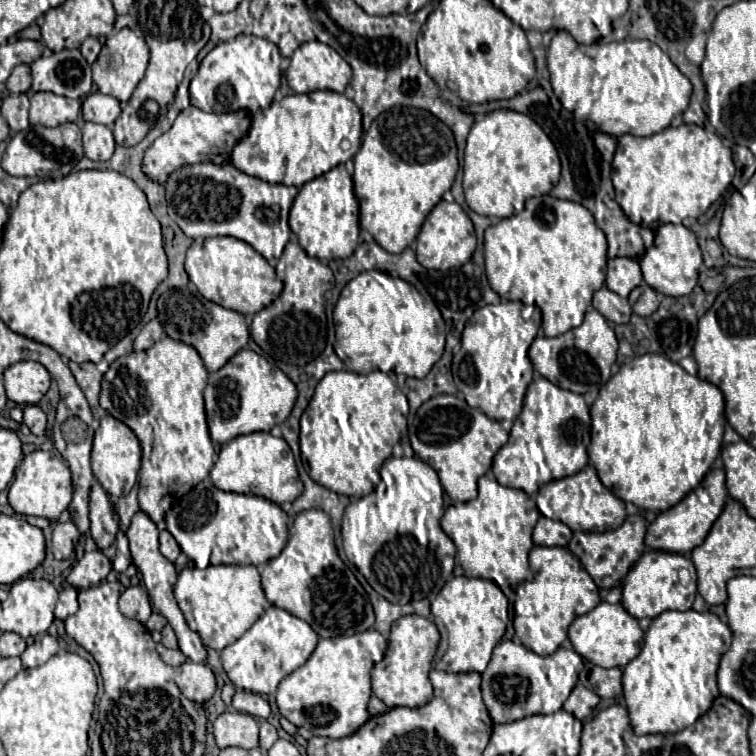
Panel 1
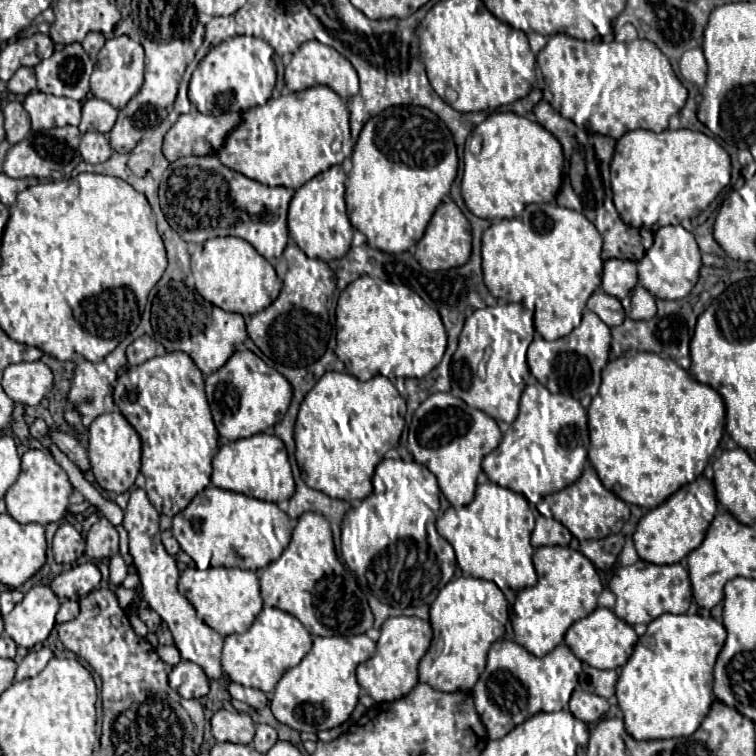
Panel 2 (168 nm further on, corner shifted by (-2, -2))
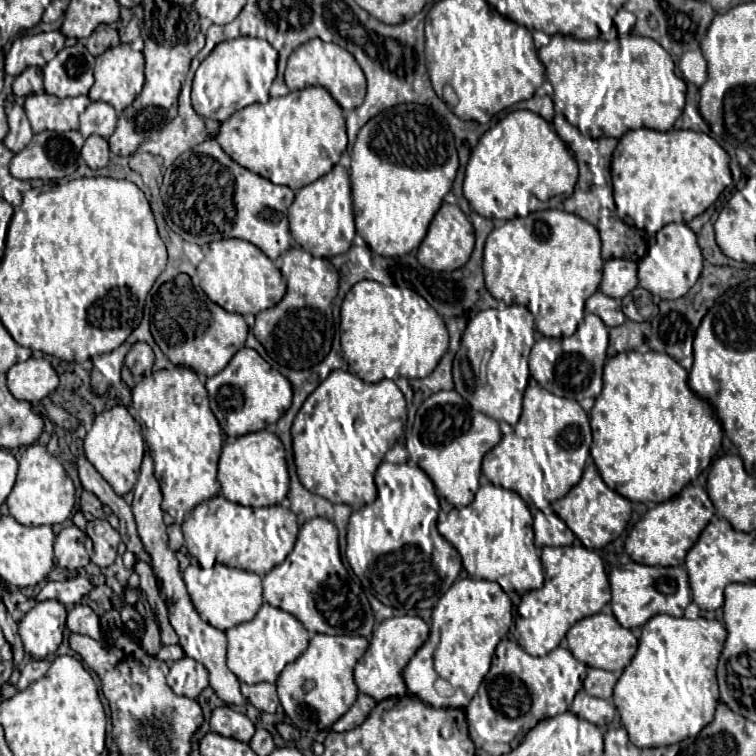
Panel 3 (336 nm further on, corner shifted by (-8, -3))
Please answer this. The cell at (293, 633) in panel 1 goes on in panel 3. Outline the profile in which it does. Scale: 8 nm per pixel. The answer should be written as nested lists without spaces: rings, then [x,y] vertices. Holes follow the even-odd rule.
[[[263,603],[257,615],[247,621],[239,623],[225,631],[227,635],[227,667],[243,681],[243,683],[261,683],[269,681],[275,683],[279,673],[287,663],[293,663],[309,643],[309,633],[305,627],[289,613]]]

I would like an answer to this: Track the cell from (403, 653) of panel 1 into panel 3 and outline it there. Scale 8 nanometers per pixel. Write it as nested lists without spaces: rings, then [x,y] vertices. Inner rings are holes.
[[[391,617],[381,621],[373,629],[373,637],[369,641],[369,647],[365,655],[355,665],[355,683],[357,689],[365,695],[371,695],[375,701],[383,701],[389,697],[401,697],[405,695],[405,683],[403,683],[403,667],[407,665],[407,659],[415,655],[415,651],[427,641],[429,625],[421,617]]]

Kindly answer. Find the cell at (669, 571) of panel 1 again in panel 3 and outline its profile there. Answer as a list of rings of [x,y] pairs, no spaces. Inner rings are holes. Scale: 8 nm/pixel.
[[[631,561],[627,565],[611,569],[609,585],[611,585],[613,615],[625,629],[639,627],[659,613],[683,617],[685,607],[691,603],[689,577],[683,567],[649,567]]]

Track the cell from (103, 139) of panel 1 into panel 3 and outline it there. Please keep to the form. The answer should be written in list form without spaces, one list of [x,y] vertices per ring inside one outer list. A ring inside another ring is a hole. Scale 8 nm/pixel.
[[[91,135],[85,139],[83,149],[81,149],[81,157],[83,161],[91,167],[91,169],[101,169],[109,163],[109,147],[107,141],[99,135]]]

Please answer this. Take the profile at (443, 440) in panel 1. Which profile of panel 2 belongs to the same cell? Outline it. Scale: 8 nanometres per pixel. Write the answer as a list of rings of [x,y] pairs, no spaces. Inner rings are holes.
[[[447,392],[431,394],[413,416],[413,424],[409,428],[409,444],[407,450],[413,454],[417,462],[429,466],[439,480],[441,492],[451,502],[453,508],[467,506],[475,498],[477,476],[481,474],[481,462],[485,454],[493,452],[501,444],[501,430],[493,418],[485,412],[469,408],[461,398],[455,398]]]

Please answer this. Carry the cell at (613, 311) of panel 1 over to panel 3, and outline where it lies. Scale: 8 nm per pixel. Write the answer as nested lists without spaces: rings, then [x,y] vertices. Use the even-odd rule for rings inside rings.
[[[597,291],[595,295],[591,295],[585,301],[585,311],[595,313],[597,317],[601,317],[607,327],[617,327],[617,325],[621,325],[625,321],[625,315],[621,311],[621,303],[617,299],[613,299],[613,297],[603,295],[601,291]]]

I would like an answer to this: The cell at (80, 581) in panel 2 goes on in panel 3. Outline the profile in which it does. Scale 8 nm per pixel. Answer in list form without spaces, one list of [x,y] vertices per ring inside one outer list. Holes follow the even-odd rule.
[[[73,577],[67,581],[47,581],[47,585],[35,595],[35,601],[55,599],[63,605],[79,605],[81,599],[91,591],[91,581],[87,577]]]

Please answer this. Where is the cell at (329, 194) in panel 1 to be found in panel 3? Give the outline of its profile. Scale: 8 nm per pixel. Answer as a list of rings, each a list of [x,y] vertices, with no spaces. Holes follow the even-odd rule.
[[[335,165],[315,183],[309,183],[297,191],[289,207],[289,227],[293,239],[315,257],[325,257],[325,259],[335,257],[351,247],[351,241],[355,237],[355,223],[353,223],[351,183],[345,167]]]

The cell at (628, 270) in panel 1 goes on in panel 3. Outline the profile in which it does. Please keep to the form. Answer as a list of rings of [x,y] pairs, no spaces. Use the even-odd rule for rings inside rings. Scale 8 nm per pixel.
[[[609,259],[603,267],[601,293],[613,299],[625,297],[637,287],[637,263],[631,259]]]

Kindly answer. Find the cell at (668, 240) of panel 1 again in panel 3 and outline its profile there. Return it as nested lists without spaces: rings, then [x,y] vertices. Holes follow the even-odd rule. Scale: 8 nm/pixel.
[[[669,223],[657,233],[655,243],[649,247],[647,255],[639,261],[637,279],[643,289],[661,299],[679,299],[695,285],[695,281],[701,275],[701,269],[703,255],[697,245],[695,233],[685,223]]]

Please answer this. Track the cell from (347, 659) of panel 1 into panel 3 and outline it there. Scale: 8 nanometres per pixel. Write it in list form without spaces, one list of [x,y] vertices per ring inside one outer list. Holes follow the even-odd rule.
[[[317,633],[311,637],[309,647],[301,653],[301,657],[289,663],[279,679],[277,679],[277,693],[279,701],[289,715],[291,723],[303,731],[323,731],[329,729],[339,717],[343,717],[349,707],[357,699],[357,685],[353,681],[353,667],[363,657],[367,649],[365,637],[349,637],[349,635],[323,635]]]

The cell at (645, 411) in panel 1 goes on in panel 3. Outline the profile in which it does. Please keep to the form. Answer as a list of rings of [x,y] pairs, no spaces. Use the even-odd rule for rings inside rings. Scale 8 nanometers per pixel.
[[[625,351],[607,359],[603,367],[603,391],[589,413],[593,445],[591,457],[613,491],[639,503],[661,503],[675,497],[707,469],[721,449],[723,429],[705,399],[699,399],[687,385],[687,371],[667,353]]]

